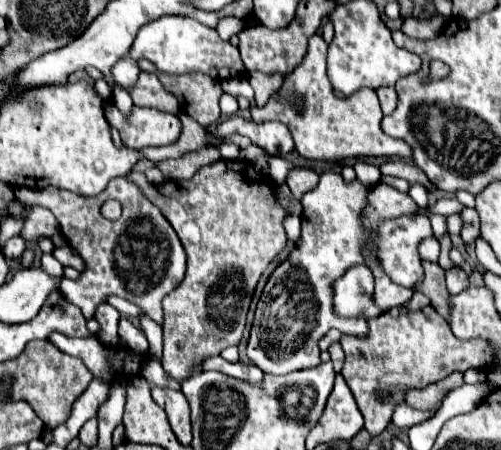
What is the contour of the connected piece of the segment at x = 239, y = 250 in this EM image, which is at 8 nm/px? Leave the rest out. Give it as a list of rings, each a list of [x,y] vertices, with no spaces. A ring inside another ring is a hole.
[[[220,159],[198,169],[188,181],[168,181],[164,185],[150,185],[144,173],[136,171],[128,173],[128,179],[162,209],[178,237],[182,237],[188,255],[184,281],[162,301],[162,367],[176,381],[184,381],[196,373],[202,359],[220,355],[224,347],[240,343],[256,283],[286,247],[284,219],[288,211],[280,205],[270,179],[246,161]]]

